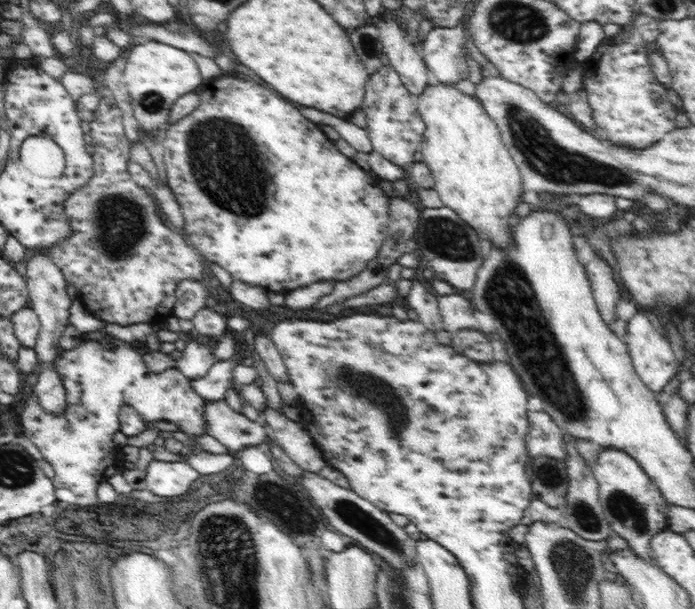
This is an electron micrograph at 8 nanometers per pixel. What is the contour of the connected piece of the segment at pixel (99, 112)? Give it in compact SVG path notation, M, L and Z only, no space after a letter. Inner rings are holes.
M106 93L103 100L100 102L100 106L94 112L92 112L92 117L89 120L88 128L90 128L89 134L92 138L91 144L94 146L94 154L92 154L93 161L93 175L87 180L87 183L80 185L76 190L72 189L72 194L64 202L63 213L67 216L67 221L70 224L70 229L74 231L72 236L66 239L62 239L58 243L54 243L49 248L49 257L54 260L53 264L56 264L60 268L60 272L66 276L66 282L68 282L68 288L72 286L76 292L78 292L78 298L80 302L86 306L86 310L90 310L96 318L100 320L106 320L106 322L116 322L120 326L130 326L130 324L136 324L138 322L148 322L148 324L155 325L170 316L175 307L174 302L176 302L176 286L180 283L180 280L202 280L204 274L202 270L203 256L194 248L186 243L184 238L180 234L176 234L174 230L170 230L162 218L158 216L158 208L154 204L154 200L148 196L150 192L146 192L145 187L141 187L136 184L136 181L132 179L130 171L128 171L128 164L131 162L131 142L128 141L126 134L124 133L124 126L122 124L122 115L120 108L118 108L115 99L110 93Z

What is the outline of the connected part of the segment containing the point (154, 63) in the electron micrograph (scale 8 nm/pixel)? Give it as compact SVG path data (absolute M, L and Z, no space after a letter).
M154 40L137 41L128 49L127 56L129 59L125 65L122 82L130 94L134 117L138 120L142 130L146 130L150 135L157 135L169 127L167 123L170 117L169 112L175 101L183 94L199 92L204 86L205 81L194 60L196 57L190 56L188 52L179 48L172 48L161 42L154 42Z

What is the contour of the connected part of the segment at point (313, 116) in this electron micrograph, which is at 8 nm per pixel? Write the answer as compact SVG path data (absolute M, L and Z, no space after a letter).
M306 108L304 116L308 116L308 120L316 120L320 124L332 126L357 152L369 154L373 152L373 146L366 129L359 128L349 119L336 118L332 114L326 114L326 112L320 112L320 110L314 110L314 108Z

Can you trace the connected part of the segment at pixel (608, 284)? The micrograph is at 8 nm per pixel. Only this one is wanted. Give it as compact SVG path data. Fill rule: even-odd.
M594 256L594 260L585 266L585 271L590 281L594 300L599 308L603 319L607 321L608 326L613 325L618 317L616 313L616 304L620 300L618 283L614 281L617 274L612 274L612 269L601 256Z

